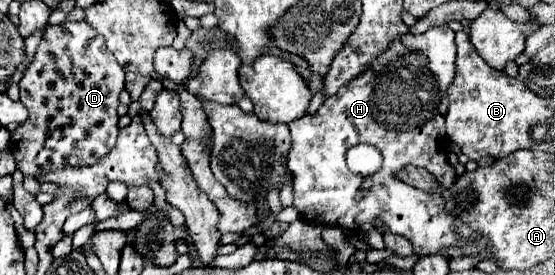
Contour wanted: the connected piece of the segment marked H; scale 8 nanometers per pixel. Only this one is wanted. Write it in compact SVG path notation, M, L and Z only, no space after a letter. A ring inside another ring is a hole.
M431 26L423 34L409 32L395 36L391 46L363 74L341 86L315 114L289 124L293 146L287 166L293 174L293 204L301 218L349 230L375 230L375 222L385 222L387 232L409 238L419 256L455 246L453 228L465 238L473 236L465 224L455 222L445 212L443 198L397 178L397 172L413 164L441 178L443 186L455 182L455 170L443 150L443 142L447 140L447 90L455 76L455 54L455 32L449 26ZM361 142L371 142L383 154L381 170L369 178L353 174L345 164L347 148ZM365 180L369 180L369 188Z

